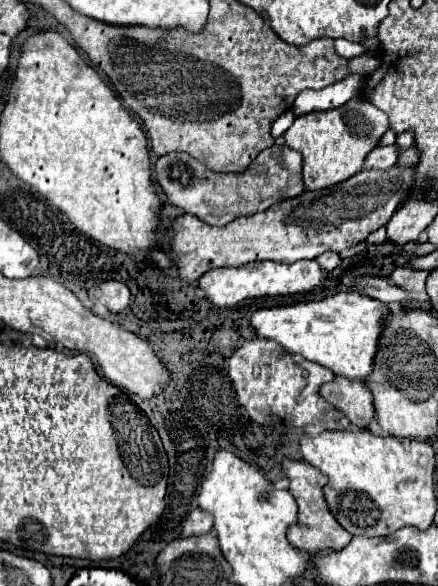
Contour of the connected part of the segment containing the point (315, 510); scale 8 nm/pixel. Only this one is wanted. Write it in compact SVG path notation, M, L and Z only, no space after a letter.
M282 459L282 471L290 479L290 493L294 495L298 503L298 525L292 525L288 529L288 541L300 551L306 551L310 555L320 553L320 551L340 551L342 547L346 547L352 535L344 527L340 527L340 523L332 517L332 513L328 511L324 493L322 493L328 479L306 461Z

